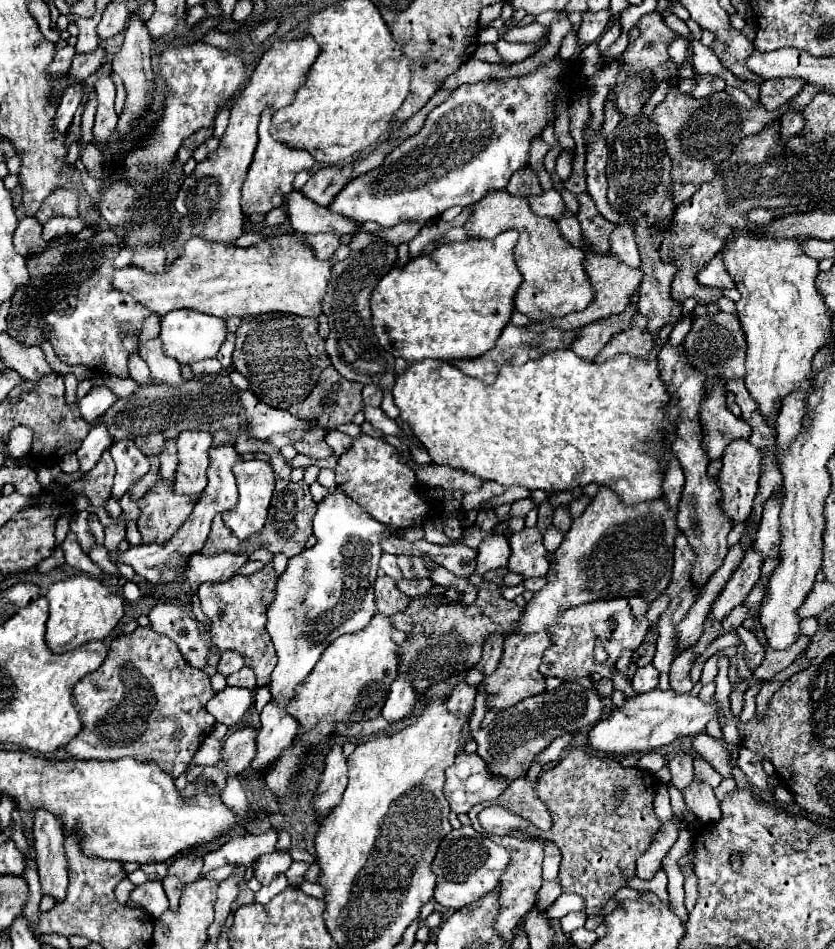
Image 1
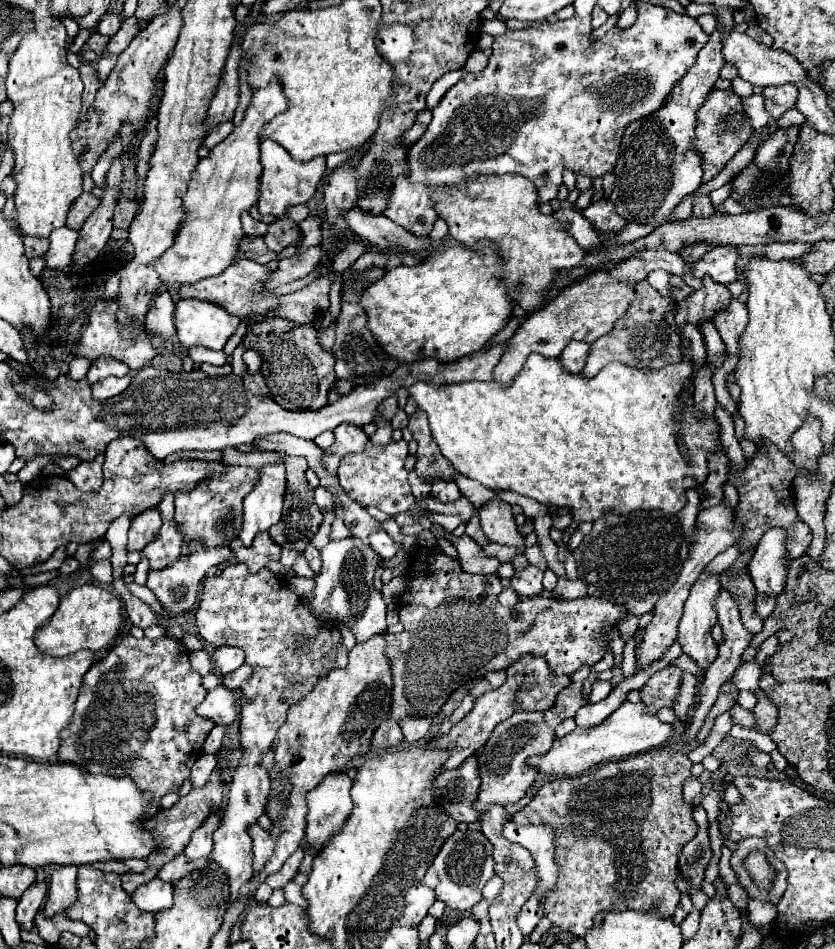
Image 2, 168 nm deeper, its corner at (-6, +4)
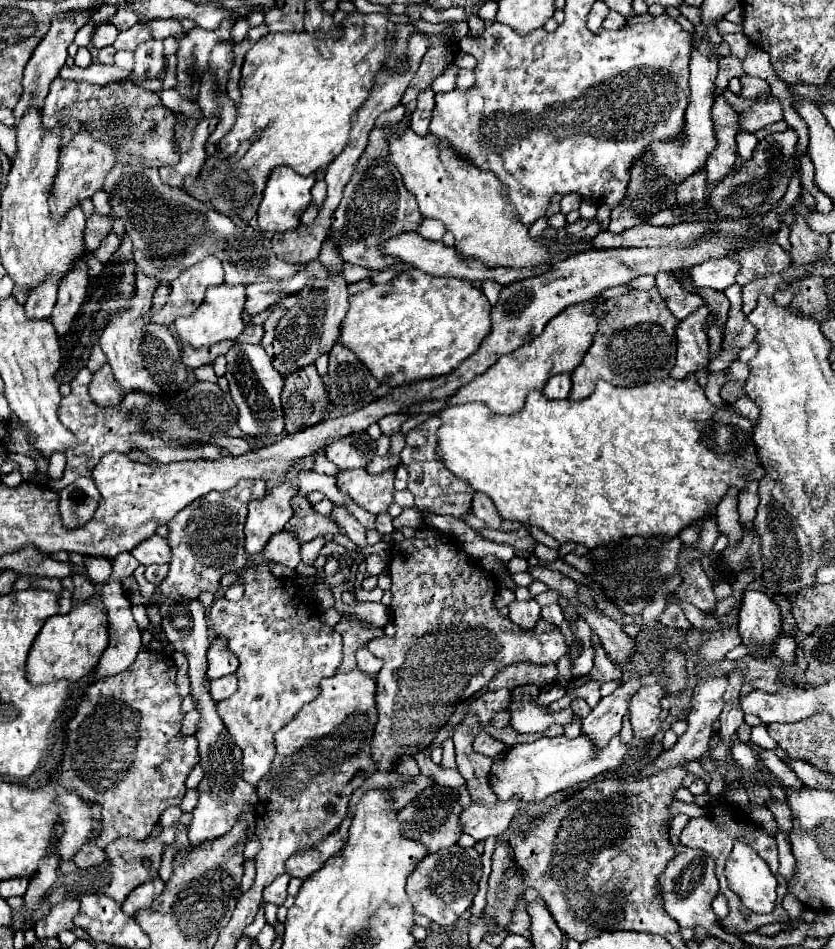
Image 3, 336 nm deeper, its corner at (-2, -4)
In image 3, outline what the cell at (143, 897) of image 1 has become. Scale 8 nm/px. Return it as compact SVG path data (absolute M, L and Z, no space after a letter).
M161 878L149 880L149 884L141 884L137 892L131 892L127 900L123 902L123 912L129 916L135 916L139 910L149 910L155 902L155 896L159 896L165 888L165 882Z

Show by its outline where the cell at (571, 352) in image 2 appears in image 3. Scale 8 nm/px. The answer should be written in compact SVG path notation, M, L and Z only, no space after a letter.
M563 372L563 374L555 374L549 378L549 382L545 384L545 396L557 400L557 398L567 398L571 392L571 374Z

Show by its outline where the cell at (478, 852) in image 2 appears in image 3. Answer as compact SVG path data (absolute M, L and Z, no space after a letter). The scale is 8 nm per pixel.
M453 844L449 848L441 848L421 860L415 872L407 880L407 892L413 900L415 912L431 918L439 926L451 926L473 902L479 892L479 880L483 876L481 854L475 848L461 848Z

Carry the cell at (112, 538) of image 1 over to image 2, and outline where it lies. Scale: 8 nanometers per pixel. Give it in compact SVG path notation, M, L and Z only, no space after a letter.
M151 508L133 518L129 528L129 552L131 550L141 552L149 542L153 542L157 538L157 530L161 530L161 524L163 522L157 508Z

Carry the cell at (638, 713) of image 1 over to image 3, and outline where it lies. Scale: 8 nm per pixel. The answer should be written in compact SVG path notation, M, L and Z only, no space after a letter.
M579 734L577 738L555 736L555 738L539 738L531 744L517 744L509 750L503 764L493 764L489 772L489 782L497 798L509 800L517 794L525 802L539 802L553 792L561 792L567 788L583 786L591 782L597 774L617 768L629 754L629 746L621 742L619 734L609 740L607 746L599 748L591 742L591 738Z

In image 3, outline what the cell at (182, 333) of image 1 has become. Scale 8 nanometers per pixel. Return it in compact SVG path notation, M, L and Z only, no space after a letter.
M221 284L217 288L209 288L205 294L205 300L191 316L179 316L175 320L177 338L191 348L203 348L203 346L209 348L221 340L235 340L245 328L241 318L243 304L245 304L245 286Z

